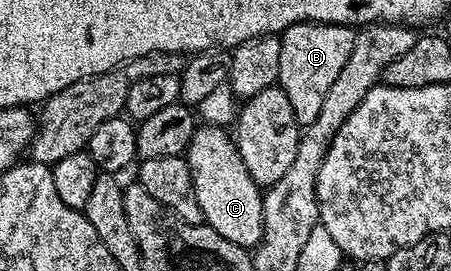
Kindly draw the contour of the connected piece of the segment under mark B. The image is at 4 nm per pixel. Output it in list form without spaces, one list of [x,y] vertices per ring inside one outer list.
[[[293,24],[280,33],[280,74],[277,87],[288,94],[292,102],[292,114],[296,114],[299,125],[316,122],[332,82],[344,70],[348,54],[352,54],[355,29],[349,24]]]

